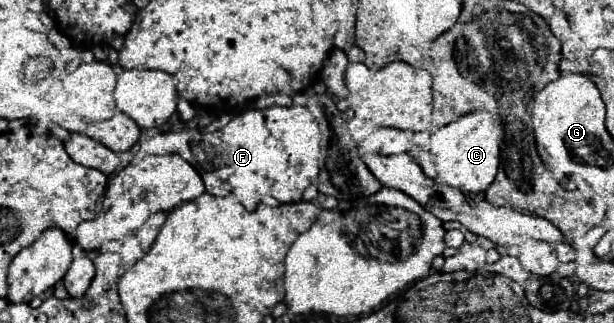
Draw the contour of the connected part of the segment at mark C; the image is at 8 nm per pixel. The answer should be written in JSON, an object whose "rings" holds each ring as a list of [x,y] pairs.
{"rings":[[[471,110],[445,126],[433,128],[433,134],[427,140],[427,148],[435,160],[439,180],[447,186],[455,186],[461,192],[477,194],[485,190],[501,167],[503,137],[504,130],[500,122],[489,118],[489,114],[483,110]]]}

